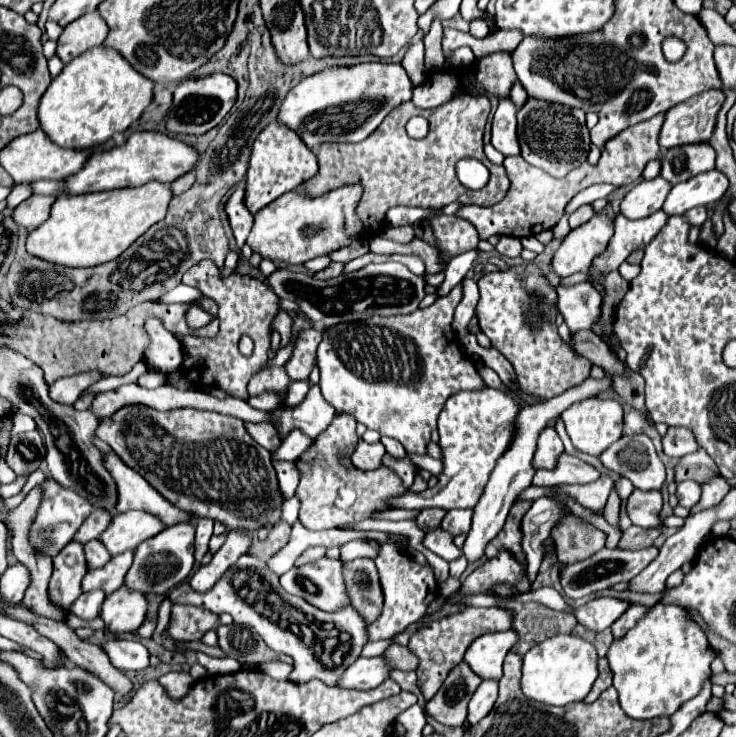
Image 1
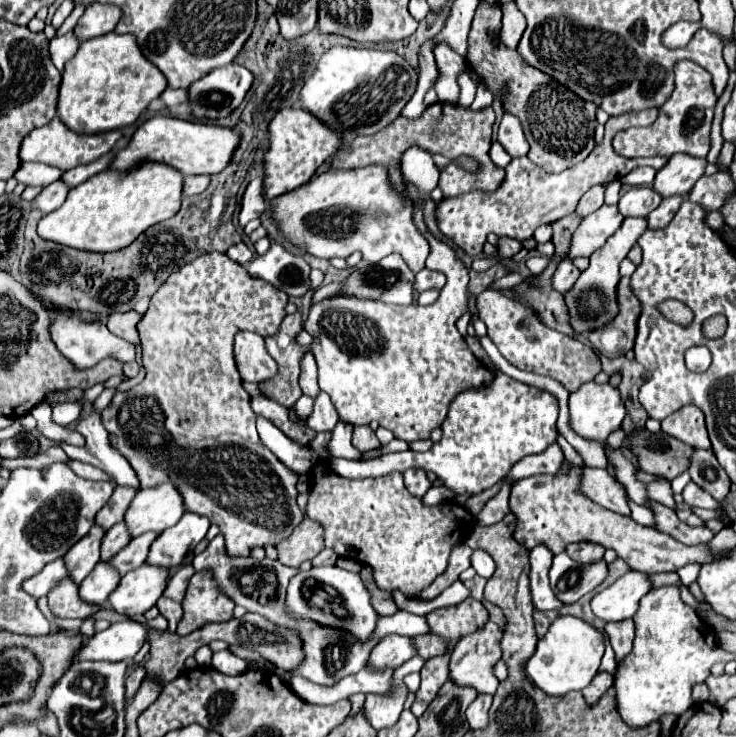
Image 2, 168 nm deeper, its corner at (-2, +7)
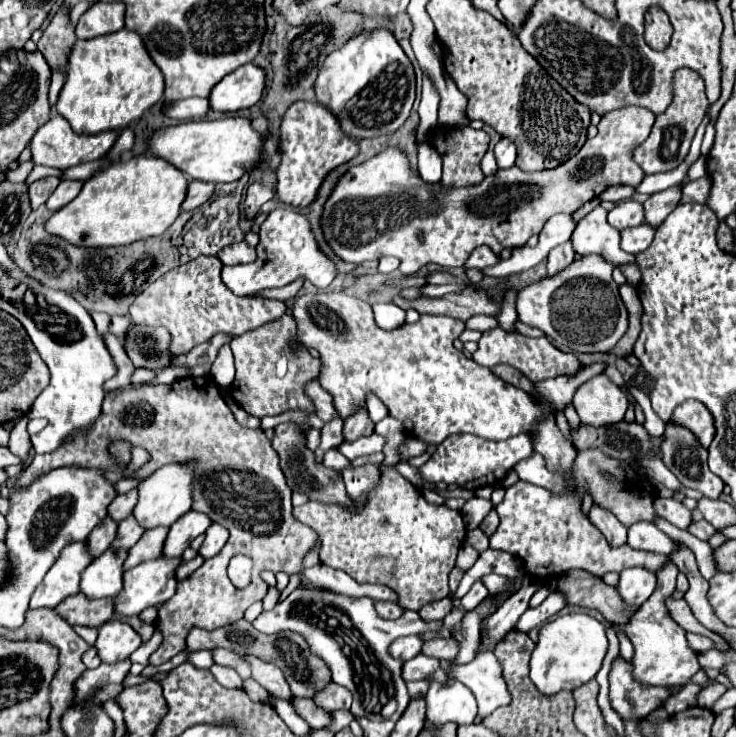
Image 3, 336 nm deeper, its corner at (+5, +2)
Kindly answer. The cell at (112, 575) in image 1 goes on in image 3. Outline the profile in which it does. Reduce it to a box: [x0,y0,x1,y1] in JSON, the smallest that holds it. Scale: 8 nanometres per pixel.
[124,528,168,570]

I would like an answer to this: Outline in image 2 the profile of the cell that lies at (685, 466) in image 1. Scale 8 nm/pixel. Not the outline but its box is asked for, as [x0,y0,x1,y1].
[631,431,693,481]

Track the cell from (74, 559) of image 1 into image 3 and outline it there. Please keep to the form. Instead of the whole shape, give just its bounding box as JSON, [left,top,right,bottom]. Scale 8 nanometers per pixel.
[88,516,118,556]

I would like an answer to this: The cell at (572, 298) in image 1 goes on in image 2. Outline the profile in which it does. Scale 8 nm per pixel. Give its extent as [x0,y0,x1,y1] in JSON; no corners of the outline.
[553,259,581,295]

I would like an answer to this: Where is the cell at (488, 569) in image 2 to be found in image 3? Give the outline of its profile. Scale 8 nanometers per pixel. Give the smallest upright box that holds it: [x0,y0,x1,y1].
[460,582,488,612]

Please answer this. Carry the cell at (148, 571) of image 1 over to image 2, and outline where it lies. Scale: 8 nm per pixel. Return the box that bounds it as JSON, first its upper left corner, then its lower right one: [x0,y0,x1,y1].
[147,513,209,569]

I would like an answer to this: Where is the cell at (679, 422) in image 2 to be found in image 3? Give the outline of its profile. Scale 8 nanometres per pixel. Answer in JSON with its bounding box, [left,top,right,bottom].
[672,400,714,448]

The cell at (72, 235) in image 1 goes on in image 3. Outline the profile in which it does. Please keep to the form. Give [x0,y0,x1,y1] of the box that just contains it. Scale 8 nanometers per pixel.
[46,154,188,246]

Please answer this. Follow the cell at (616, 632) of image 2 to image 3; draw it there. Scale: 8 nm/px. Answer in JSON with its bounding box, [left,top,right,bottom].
[610,658,678,720]

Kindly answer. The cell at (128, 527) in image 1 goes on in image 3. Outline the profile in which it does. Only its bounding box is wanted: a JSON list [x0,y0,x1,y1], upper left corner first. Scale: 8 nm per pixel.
[134,462,194,530]

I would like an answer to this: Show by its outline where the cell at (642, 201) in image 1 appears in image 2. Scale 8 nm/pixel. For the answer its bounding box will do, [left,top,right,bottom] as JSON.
[619,187,663,217]

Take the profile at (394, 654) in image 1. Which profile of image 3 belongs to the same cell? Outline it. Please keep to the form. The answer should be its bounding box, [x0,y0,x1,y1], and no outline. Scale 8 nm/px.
[422,638,458,660]

